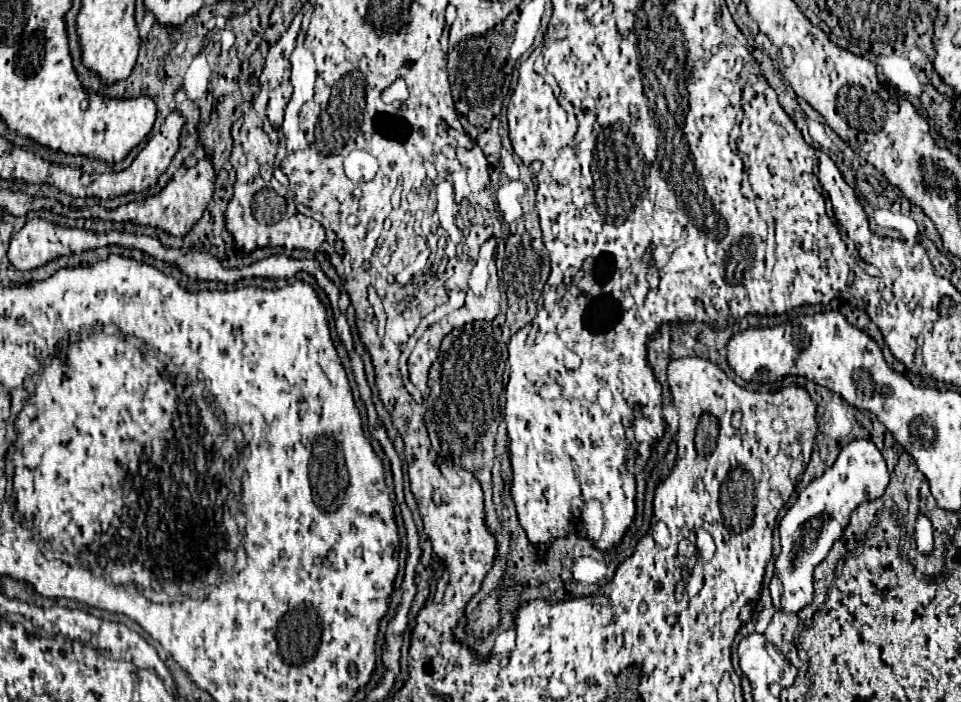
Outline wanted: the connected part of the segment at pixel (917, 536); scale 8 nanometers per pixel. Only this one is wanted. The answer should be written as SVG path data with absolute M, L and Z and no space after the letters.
M918 513L916 525L914 525L914 543L916 543L918 553L932 555L932 549L934 549L934 535L932 533L934 533L934 529L932 529L930 519L924 513Z

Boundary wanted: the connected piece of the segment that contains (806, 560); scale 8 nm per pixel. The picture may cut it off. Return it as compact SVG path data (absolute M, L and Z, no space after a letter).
M856 439L840 451L836 463L826 469L820 479L814 479L808 487L800 491L796 503L786 511L780 521L782 551L776 559L776 573L770 583L770 595L778 611L798 613L812 601L814 567L824 561L832 543L840 539L844 527L848 525L850 513L860 503L878 499L884 493L888 481L890 473L878 447L870 439Z

